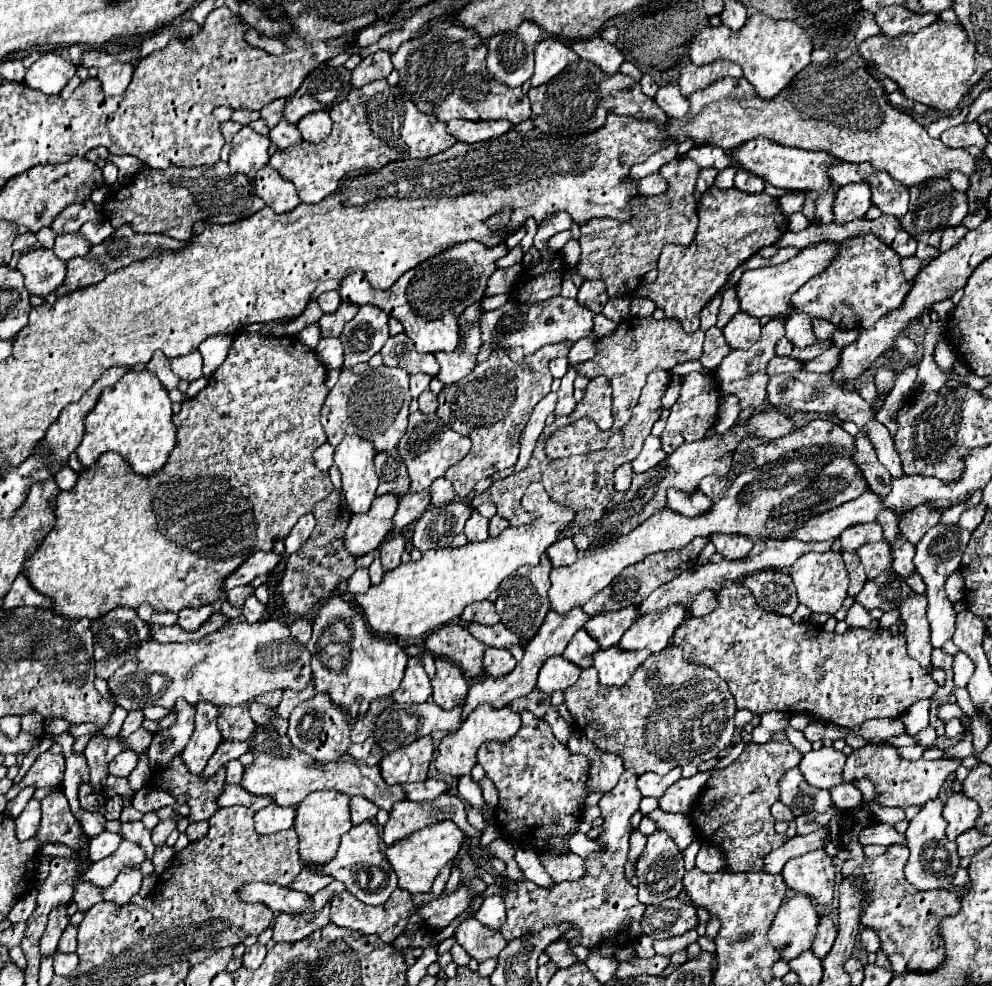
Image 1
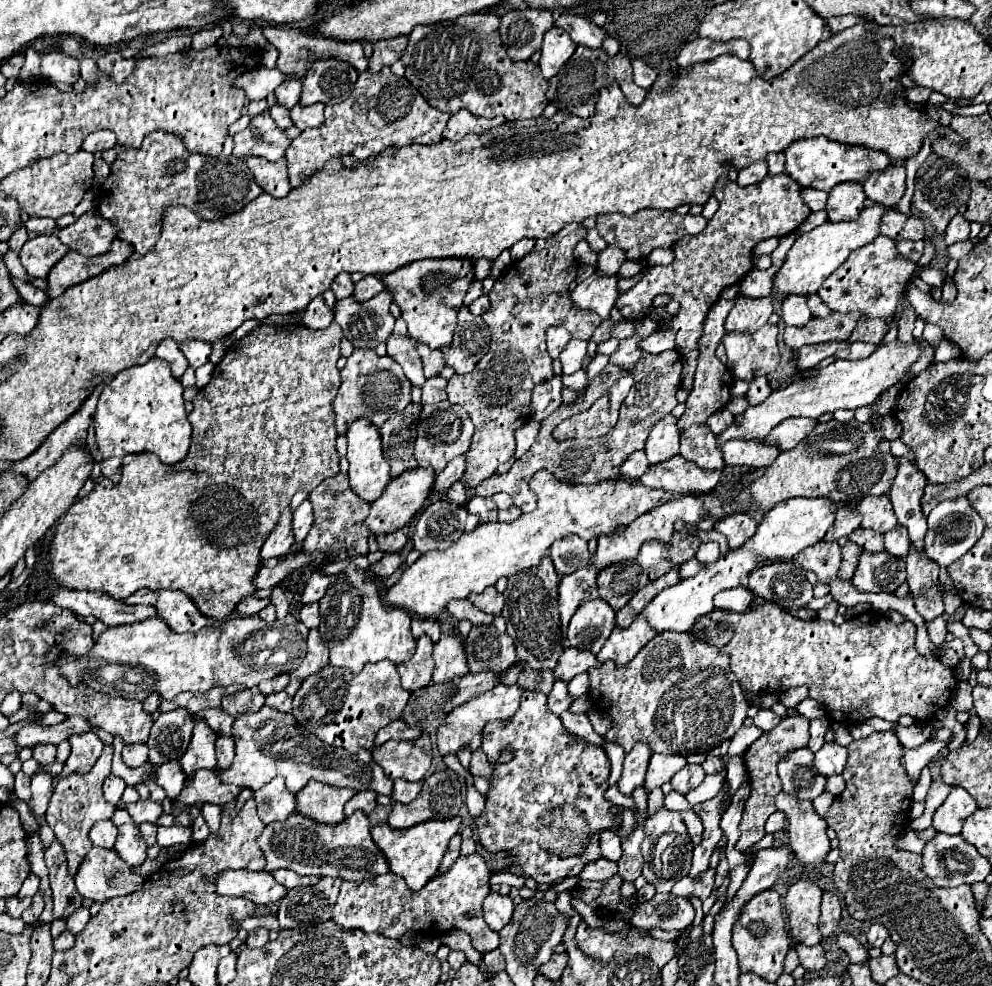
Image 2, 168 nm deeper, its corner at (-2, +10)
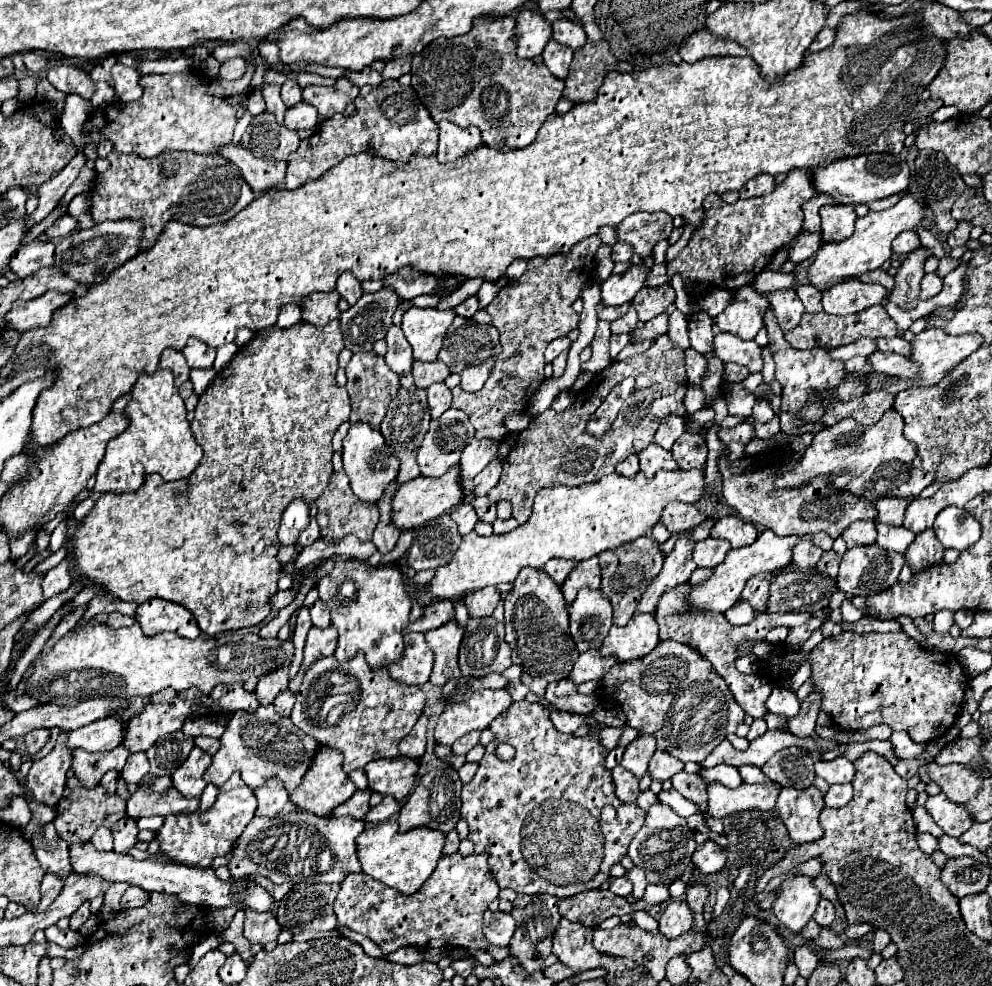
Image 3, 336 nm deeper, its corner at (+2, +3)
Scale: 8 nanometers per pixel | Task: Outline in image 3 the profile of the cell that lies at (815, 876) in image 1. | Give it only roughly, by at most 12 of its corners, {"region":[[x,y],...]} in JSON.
{"region":[[816,786],[784,788],[776,812],[796,844],[824,834],[824,796]]}

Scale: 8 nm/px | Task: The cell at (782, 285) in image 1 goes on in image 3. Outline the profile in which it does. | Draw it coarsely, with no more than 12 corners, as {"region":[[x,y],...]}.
{"region":[[904,194],[870,210],[850,238],[820,246],[808,270],[818,290],[880,268],[892,240],[918,230],[924,204]]}

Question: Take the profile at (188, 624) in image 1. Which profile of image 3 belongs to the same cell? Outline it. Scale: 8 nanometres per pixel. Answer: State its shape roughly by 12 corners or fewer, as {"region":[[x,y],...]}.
{"region":[[146,600],[134,618],[146,636],[200,636],[194,616],[168,600]]}

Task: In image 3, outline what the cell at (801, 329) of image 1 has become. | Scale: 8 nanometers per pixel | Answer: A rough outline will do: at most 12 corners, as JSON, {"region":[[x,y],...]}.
{"region":[[776,290],[766,300],[784,332],[800,324],[804,304],[796,290]]}

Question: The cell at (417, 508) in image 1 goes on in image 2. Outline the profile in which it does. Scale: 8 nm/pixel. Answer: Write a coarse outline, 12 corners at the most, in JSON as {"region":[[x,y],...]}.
{"region":[[464,457],[448,463],[436,475],[432,493],[442,493],[462,479]]}

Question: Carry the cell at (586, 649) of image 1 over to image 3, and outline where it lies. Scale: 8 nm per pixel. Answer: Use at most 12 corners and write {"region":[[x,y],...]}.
{"region":[[582,588],[568,608],[580,652],[600,648],[612,628],[602,590]]}

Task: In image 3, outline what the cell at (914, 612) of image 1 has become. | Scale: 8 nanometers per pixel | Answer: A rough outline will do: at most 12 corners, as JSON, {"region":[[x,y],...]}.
{"region":[[932,528],[916,534],[904,554],[912,572],[940,564],[944,546]]}

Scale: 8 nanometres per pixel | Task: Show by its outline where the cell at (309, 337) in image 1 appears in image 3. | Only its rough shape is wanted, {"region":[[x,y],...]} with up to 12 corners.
{"region":[[340,294],[304,296],[302,320],[324,326],[340,316]]}

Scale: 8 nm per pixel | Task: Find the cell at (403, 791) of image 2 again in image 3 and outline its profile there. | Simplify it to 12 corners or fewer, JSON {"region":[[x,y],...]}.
{"region":[[384,796],[378,806],[368,810],[364,820],[370,824],[388,820],[400,804]]}

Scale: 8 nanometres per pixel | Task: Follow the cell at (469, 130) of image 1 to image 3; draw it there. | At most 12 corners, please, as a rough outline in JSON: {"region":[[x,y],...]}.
{"region":[[438,122],[438,160],[450,164],[480,146],[480,130]]}

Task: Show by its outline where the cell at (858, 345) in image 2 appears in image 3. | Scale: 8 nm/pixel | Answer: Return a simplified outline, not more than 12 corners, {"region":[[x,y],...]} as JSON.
{"region":[[874,352],[874,372],[916,378],[920,366],[906,356]]}

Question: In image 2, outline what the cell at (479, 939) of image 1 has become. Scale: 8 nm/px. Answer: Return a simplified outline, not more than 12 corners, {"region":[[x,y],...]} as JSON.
{"region":[[458,857],[420,891],[392,873],[344,881],[332,919],[400,939],[462,929],[480,953],[498,933],[480,901],[490,867]]}

